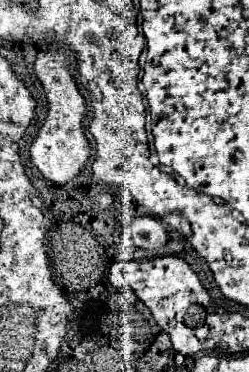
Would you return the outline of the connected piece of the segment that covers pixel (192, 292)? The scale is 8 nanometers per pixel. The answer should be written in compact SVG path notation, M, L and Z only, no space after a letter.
M163 256L163 258L153 258L145 262L135 262L129 260L127 264L113 261L109 267L109 280L115 288L119 286L129 286L137 298L151 310L155 322L171 336L173 348L185 356L195 354L199 350L209 350L213 348L213 342L205 342L209 336L209 326L199 326L199 328L189 328L183 324L183 316L191 304L199 304L207 310L207 314L215 314L217 310L213 308L213 302L207 294L207 290L201 286L197 274L189 268L189 264L178 256Z

